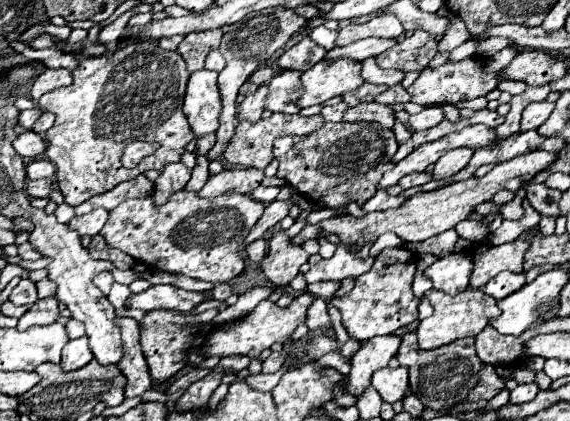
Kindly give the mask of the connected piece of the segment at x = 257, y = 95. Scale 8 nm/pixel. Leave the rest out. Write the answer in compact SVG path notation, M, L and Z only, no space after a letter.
M261 85L255 93L247 95L245 101L239 105L239 119L249 119L249 121L259 121L263 111L265 111L265 101L267 101L269 89L267 85Z

